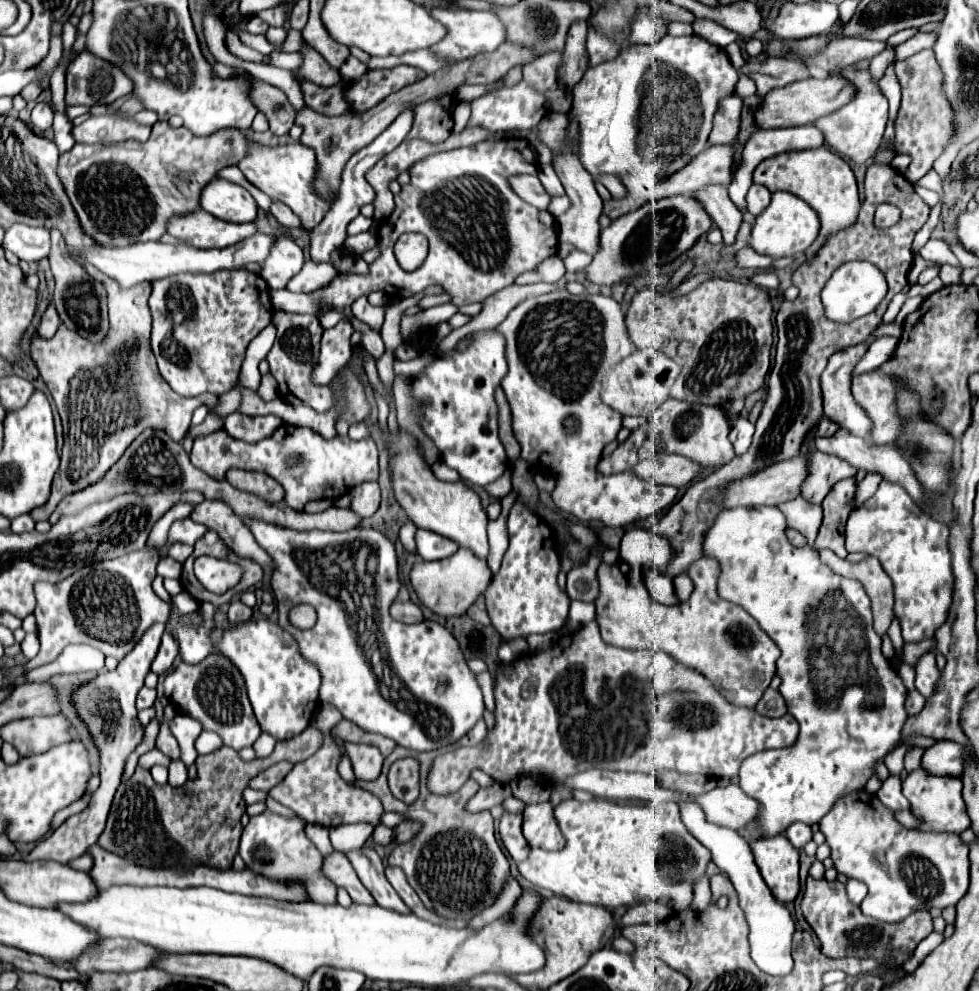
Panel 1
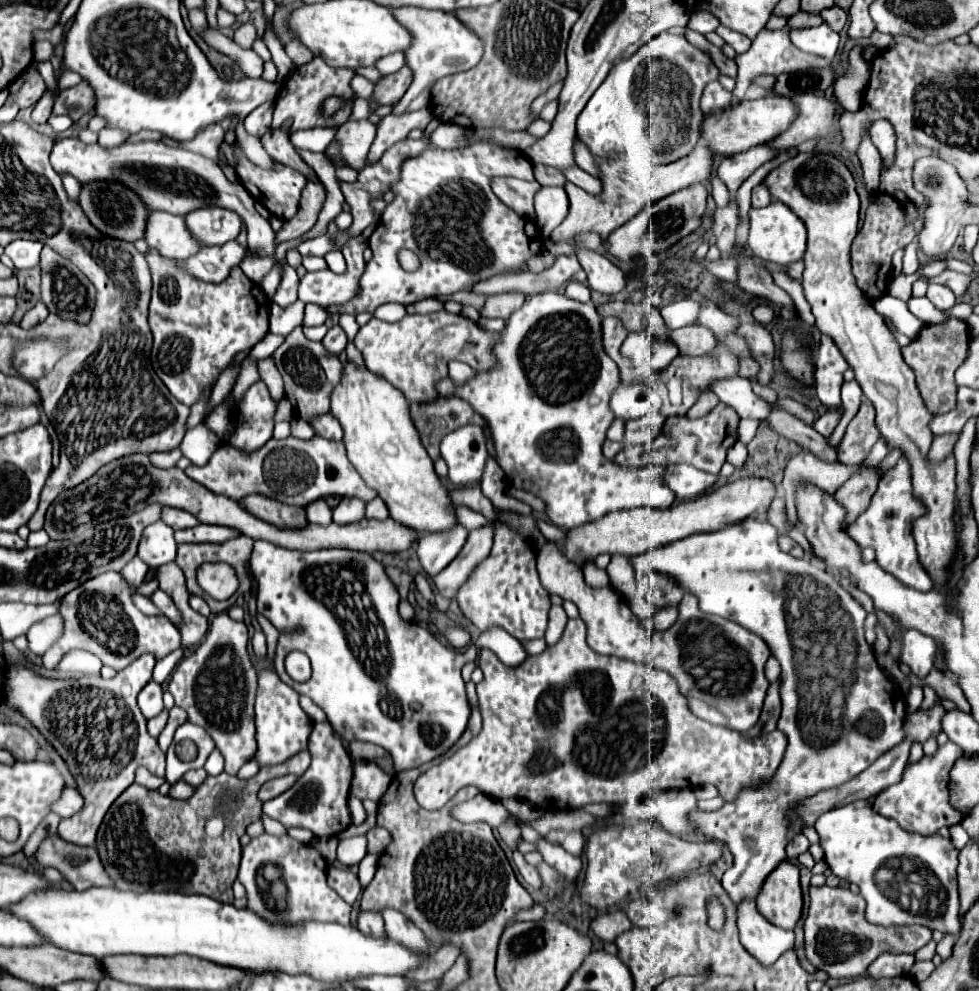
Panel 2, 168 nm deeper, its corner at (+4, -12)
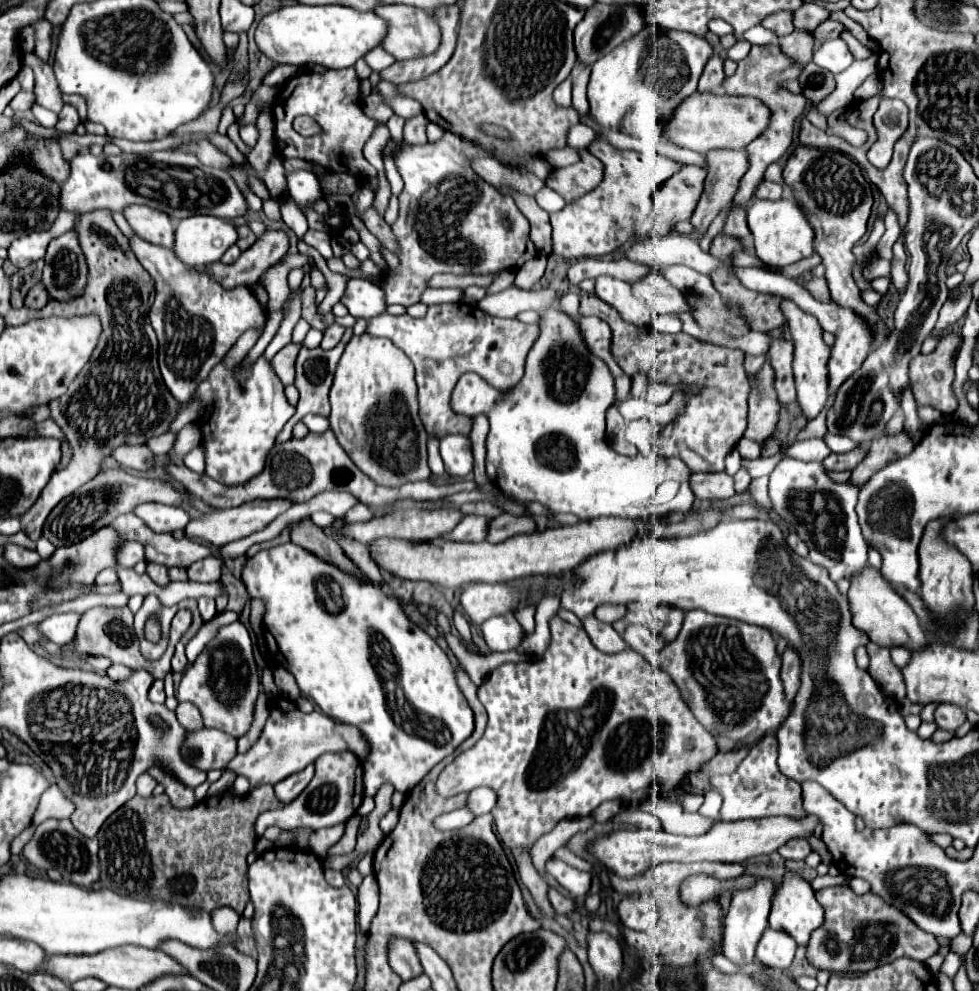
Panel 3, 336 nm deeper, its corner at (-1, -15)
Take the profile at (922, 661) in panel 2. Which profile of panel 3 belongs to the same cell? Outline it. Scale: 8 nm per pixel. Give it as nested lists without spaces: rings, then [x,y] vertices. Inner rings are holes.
[[[867,565],[849,579],[851,587],[847,591],[847,601],[851,607],[851,621],[855,627],[867,633],[867,637],[883,647],[905,647],[909,651],[919,649],[927,643],[925,631],[911,609],[911,605],[895,591],[895,587],[881,575],[879,569]]]

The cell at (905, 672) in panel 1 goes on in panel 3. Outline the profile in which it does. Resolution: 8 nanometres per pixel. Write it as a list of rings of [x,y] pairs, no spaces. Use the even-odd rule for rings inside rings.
[[[891,647],[891,657],[893,657],[893,663],[901,669],[905,667],[905,663],[909,663],[909,651],[905,647]]]

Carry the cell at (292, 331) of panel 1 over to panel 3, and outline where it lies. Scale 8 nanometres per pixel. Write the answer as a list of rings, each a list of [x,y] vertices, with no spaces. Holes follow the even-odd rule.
[[[349,327],[343,335],[343,339],[331,349],[331,351],[323,351],[321,347],[317,349],[305,349],[301,347],[299,355],[297,355],[297,379],[295,379],[295,387],[299,389],[299,403],[297,403],[297,411],[295,415],[289,419],[284,425],[282,431],[276,438],[276,443],[284,443],[292,438],[293,427],[309,413],[313,415],[323,415],[327,417],[329,415],[329,389],[331,389],[331,383],[333,383],[333,373],[335,373],[335,365],[345,349],[345,345],[349,343],[349,339],[353,337],[353,329]]]

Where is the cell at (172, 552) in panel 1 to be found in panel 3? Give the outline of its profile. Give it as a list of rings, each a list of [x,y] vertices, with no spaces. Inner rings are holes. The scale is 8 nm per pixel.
[[[123,543],[123,547],[119,547],[121,567],[133,567],[137,561],[143,561],[143,559],[145,559],[145,553],[141,543]]]

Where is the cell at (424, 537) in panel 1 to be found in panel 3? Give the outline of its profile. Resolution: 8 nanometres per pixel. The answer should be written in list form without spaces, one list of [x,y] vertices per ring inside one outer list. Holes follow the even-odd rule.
[[[465,515],[461,523],[445,537],[453,541],[483,541],[487,539],[487,521],[489,517],[483,515]]]

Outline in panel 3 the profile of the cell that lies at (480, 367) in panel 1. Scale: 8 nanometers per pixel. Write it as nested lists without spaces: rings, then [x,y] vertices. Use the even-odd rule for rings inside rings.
[[[447,435],[441,439],[441,457],[445,473],[451,477],[467,477],[473,471],[471,441],[465,435]]]

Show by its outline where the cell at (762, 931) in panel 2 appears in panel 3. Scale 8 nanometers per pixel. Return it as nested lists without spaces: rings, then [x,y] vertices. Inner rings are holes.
[[[771,927],[765,929],[759,945],[757,945],[757,961],[763,967],[771,969],[787,969],[793,961],[797,943],[787,933],[773,931]]]

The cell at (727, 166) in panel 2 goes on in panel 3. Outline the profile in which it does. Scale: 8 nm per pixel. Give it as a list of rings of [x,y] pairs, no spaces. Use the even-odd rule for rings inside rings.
[[[709,151],[705,155],[705,161],[707,161],[707,177],[705,177],[705,185],[703,185],[703,195],[691,215],[691,225],[693,225],[693,231],[691,233],[681,233],[683,237],[689,237],[693,241],[699,241],[701,235],[705,235],[707,227],[711,225],[711,221],[715,219],[715,215],[719,213],[719,209],[723,207],[729,207],[733,197],[735,197],[735,191],[739,187],[739,179],[745,175],[747,171],[747,151]]]

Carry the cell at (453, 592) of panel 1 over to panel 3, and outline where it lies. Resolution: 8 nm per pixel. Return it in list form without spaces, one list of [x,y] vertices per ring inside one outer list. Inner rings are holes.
[[[503,513],[499,517],[495,517],[491,523],[489,523],[489,537],[487,541],[491,543],[501,543],[509,537],[515,537],[515,535],[521,535],[521,533],[531,533],[537,529],[537,525],[533,521],[531,515],[521,515],[521,517],[515,517],[515,515],[509,515],[509,513]]]

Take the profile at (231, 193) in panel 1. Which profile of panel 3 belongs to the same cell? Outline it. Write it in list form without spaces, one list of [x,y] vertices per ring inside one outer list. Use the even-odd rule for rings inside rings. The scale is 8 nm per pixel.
[[[193,215],[179,221],[173,251],[179,261],[201,267],[219,261],[235,241],[237,231],[229,221],[211,215]]]

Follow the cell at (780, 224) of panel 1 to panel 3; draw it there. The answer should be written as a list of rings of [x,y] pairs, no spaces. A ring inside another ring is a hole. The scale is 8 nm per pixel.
[[[755,199],[747,207],[747,223],[753,233],[755,253],[767,265],[791,265],[815,253],[813,227],[809,225],[805,213],[797,207],[793,199]]]

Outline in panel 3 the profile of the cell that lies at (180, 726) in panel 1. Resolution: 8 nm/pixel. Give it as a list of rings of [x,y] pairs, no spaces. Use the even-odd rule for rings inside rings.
[[[201,729],[187,735],[181,751],[186,754],[186,749],[195,751],[193,763],[203,769],[223,769],[235,755],[237,755],[237,739],[219,731],[219,729]]]

